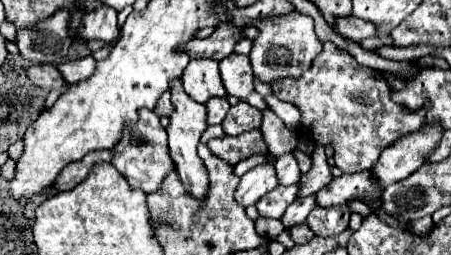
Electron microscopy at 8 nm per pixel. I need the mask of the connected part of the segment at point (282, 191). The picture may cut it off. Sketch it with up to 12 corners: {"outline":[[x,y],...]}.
{"outline":[[278,185],[256,207],[280,219],[296,199],[300,185]]}

